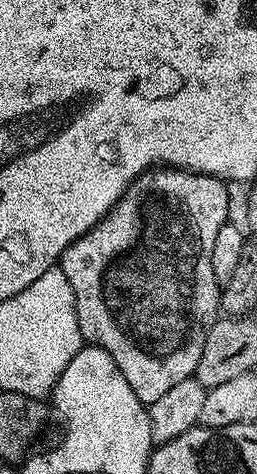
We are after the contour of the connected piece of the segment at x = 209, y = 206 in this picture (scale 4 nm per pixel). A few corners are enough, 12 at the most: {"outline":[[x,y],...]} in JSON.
{"outline":[[144,172],[65,249],[77,325],[145,405],[217,313],[228,184]]}

